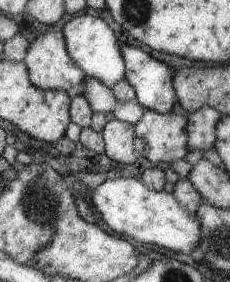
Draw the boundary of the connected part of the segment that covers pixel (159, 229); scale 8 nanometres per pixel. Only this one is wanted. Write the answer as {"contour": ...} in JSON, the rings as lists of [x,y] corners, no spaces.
{"contour":[[[140,177],[107,179],[92,191],[92,205],[100,213],[102,221],[123,237],[184,255],[192,255],[202,240],[201,221],[198,221],[196,214],[182,207],[173,193],[153,190]]]}

